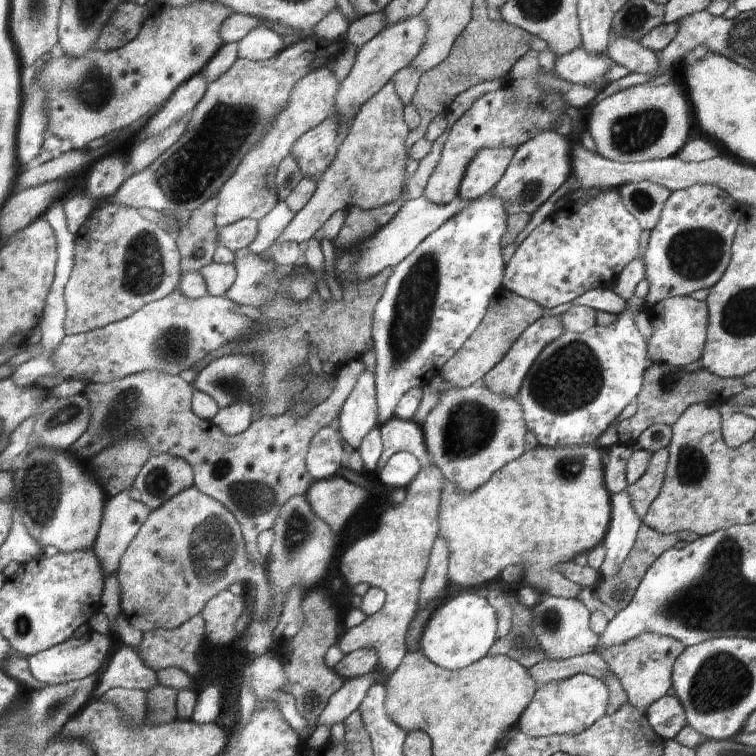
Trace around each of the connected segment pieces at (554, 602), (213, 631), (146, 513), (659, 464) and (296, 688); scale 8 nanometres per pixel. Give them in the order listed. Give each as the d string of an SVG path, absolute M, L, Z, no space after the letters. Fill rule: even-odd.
M543 595L542 600L530 608L532 620L530 630L536 636L540 648L546 654L546 660L566 660L575 656L584 656L592 653L594 646L598 644L600 635L590 630L589 618L591 612L578 598L562 598Z
M228 590L208 600L200 614L207 621L206 638L221 646L234 644L238 638L234 626L246 605L244 597L234 595Z
M126 490L122 494L108 499L103 528L100 531L99 540L94 546L98 558L103 562L104 572L107 576L120 572L124 554L131 548L132 542L139 536L140 530L143 529L143 526L147 524L152 516L151 509L145 506L142 501L134 500L130 494L132 492Z
M668 447L653 452L647 472L638 482L629 485L626 490L632 498L632 506L634 506L636 514L640 516L640 520L647 513L648 507L662 488L667 464Z
M315 588L309 589L303 595L303 612L306 616L304 626L290 642L273 641L273 654L280 657L284 666L284 672L288 678L286 692L290 692L295 698L296 712L302 714L308 720L308 730L299 735L299 739L305 743L309 736L317 727L316 722L322 716L322 712L327 708L328 701L346 684L341 674L336 674L333 668L328 668L324 662L324 656L332 644L338 640L338 616L330 608L328 596L322 594Z

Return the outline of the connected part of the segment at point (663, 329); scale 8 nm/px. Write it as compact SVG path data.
M675 296L651 306L646 312L652 325L652 336L648 340L648 358L652 358L653 363L682 367L700 360L707 342L709 318L706 301L689 296Z

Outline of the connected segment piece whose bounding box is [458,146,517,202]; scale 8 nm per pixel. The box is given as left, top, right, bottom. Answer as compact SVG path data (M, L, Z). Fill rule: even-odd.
M498 146L479 150L468 164L459 186L460 200L474 201L494 189L514 160L516 149Z

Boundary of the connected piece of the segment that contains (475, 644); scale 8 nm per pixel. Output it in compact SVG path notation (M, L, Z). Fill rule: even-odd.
M464 590L446 600L430 616L420 638L420 651L442 668L464 669L489 654L490 646L498 638L498 628L499 616L495 607L475 590Z

